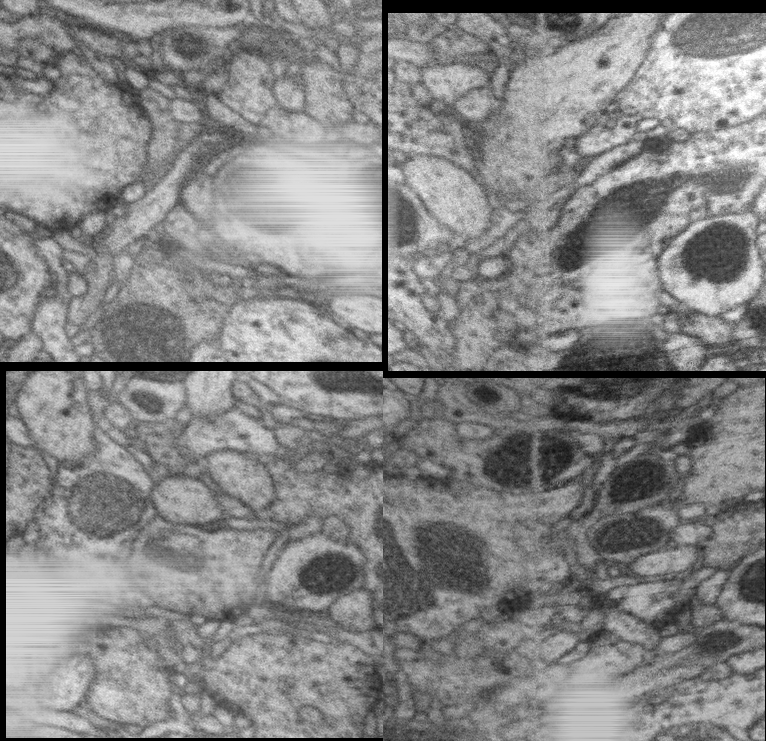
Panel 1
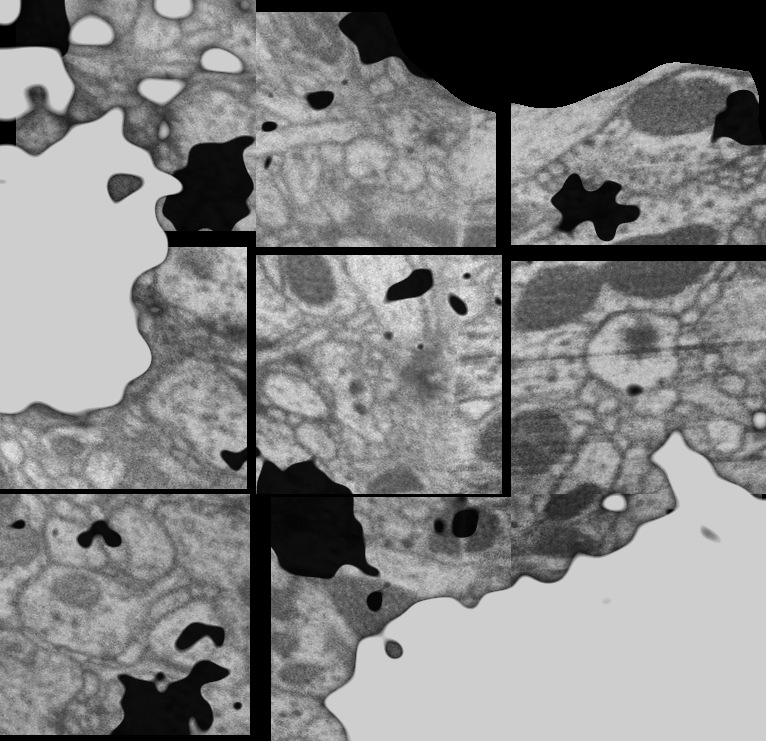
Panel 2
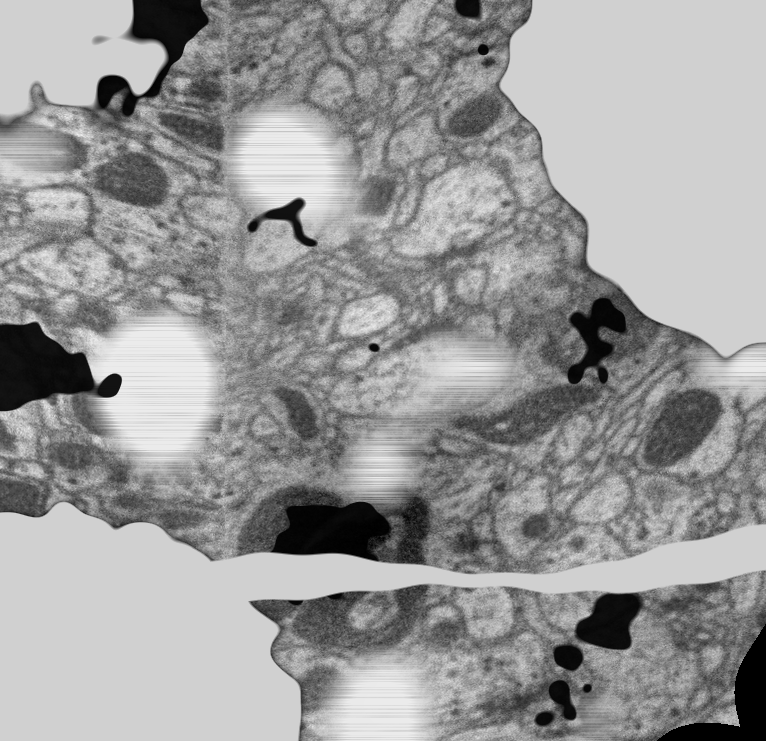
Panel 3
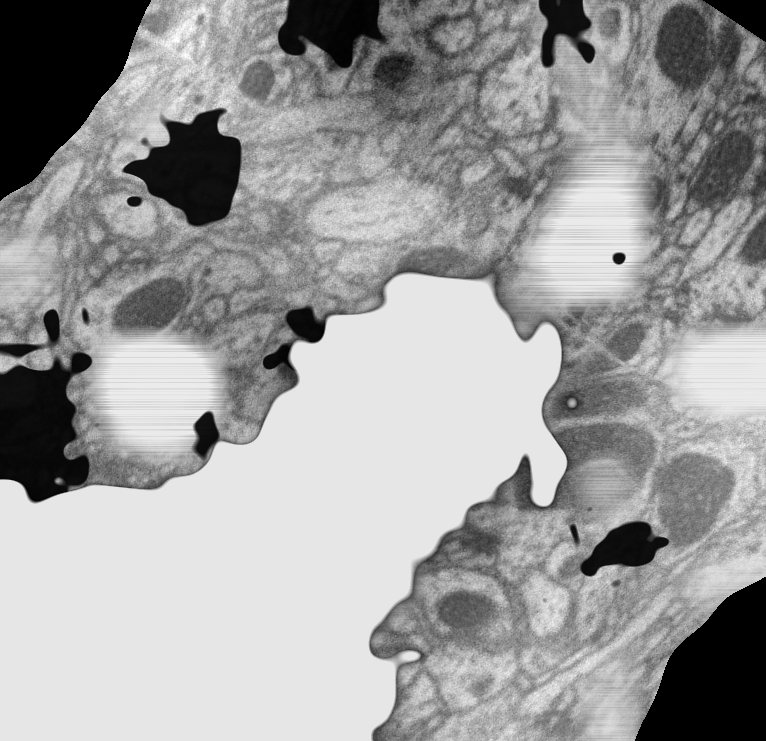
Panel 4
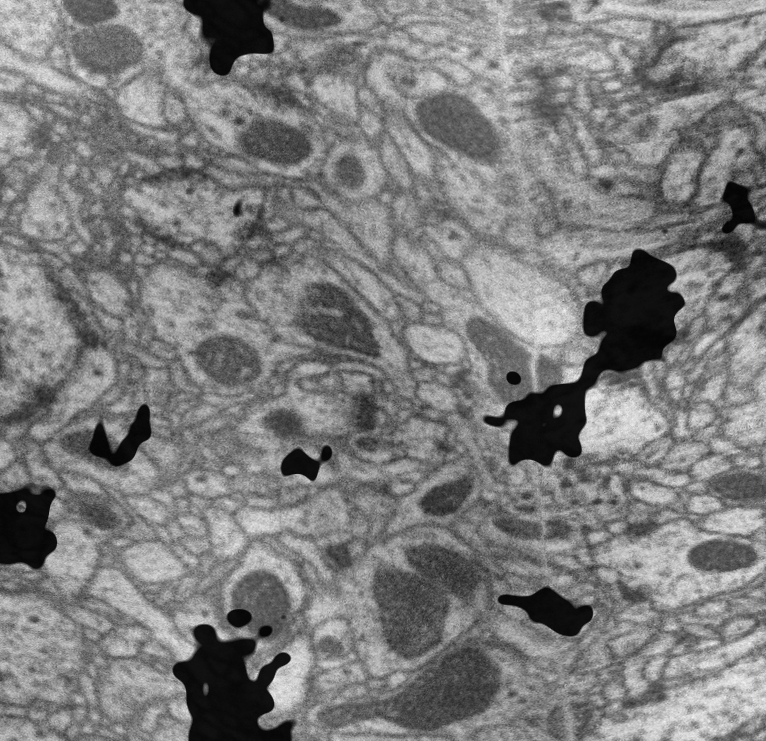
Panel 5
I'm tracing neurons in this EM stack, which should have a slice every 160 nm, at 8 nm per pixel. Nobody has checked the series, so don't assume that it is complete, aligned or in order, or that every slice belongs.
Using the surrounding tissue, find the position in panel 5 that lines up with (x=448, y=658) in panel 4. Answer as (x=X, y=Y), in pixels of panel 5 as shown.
(x=207, y=590)

